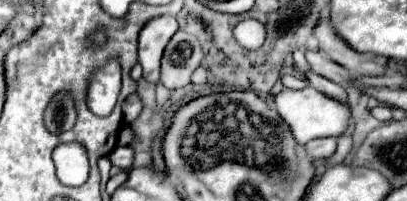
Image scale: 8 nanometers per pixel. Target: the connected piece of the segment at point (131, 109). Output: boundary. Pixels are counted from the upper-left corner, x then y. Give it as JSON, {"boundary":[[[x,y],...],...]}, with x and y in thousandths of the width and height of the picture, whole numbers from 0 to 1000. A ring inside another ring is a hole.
{"boundary":[[[337,463],[317,473],[317,483],[307,493],[307,512],[302,512],[302,572],[307,572],[307,602],[312,602],[312,612],[327,612],[327,602],[337,592],[337,572],[346,562],[346,532],[351,532],[351,522],[346,522]]]}

